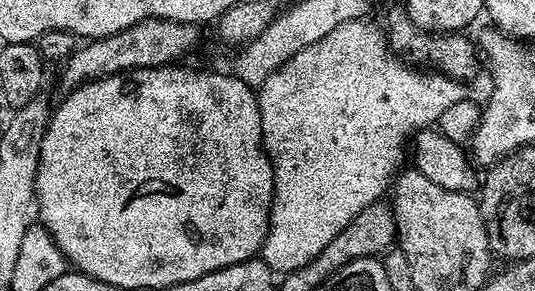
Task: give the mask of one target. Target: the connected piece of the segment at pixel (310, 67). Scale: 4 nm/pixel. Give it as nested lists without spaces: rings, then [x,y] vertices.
[[[365,18],[348,20],[346,24],[337,25],[332,33],[316,41],[314,45],[308,45],[291,57],[287,63],[280,65],[262,85],[257,88],[258,108],[260,109],[260,125],[262,126],[262,145],[266,148],[266,155],[270,158],[270,164],[274,170],[274,200],[270,206],[270,228],[266,234],[266,240],[262,242],[260,258],[264,260],[275,273],[289,273],[308,266],[313,259],[368,205],[379,202],[382,195],[387,194],[396,172],[403,166],[402,158],[407,158],[408,144],[417,131],[425,131],[437,124],[438,118],[447,108],[451,108],[456,101],[467,98],[468,91],[465,91],[459,80],[450,78],[449,75],[441,73],[429,73],[425,75],[422,71],[413,71],[406,63],[397,59],[399,56],[392,50],[391,44],[382,36],[382,31],[376,24],[370,23]]]

